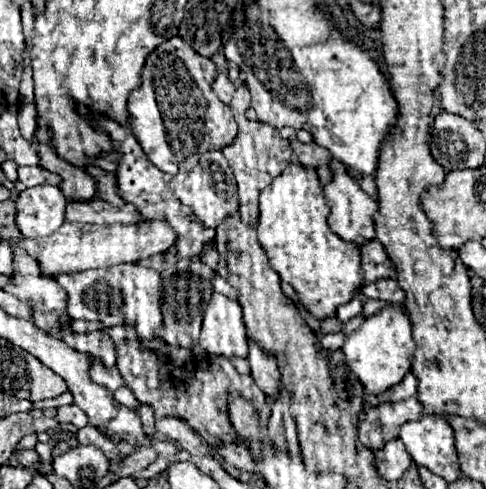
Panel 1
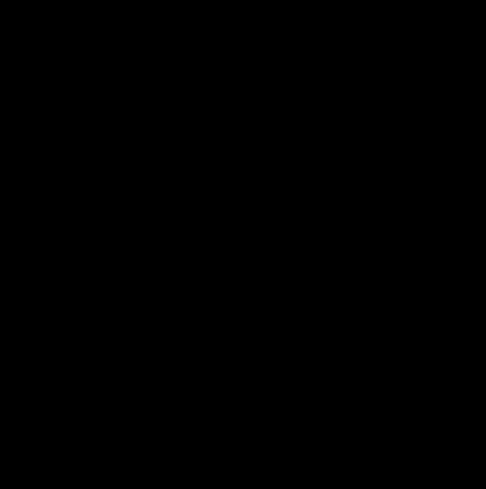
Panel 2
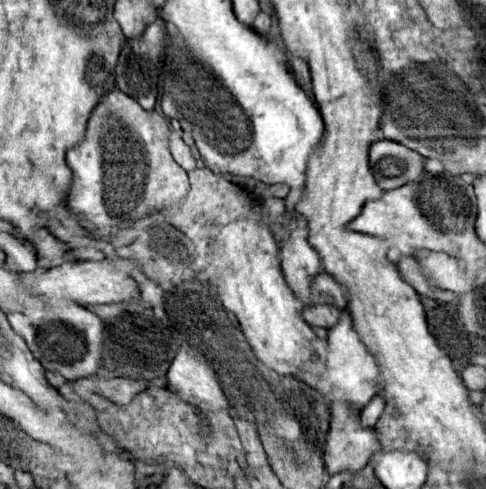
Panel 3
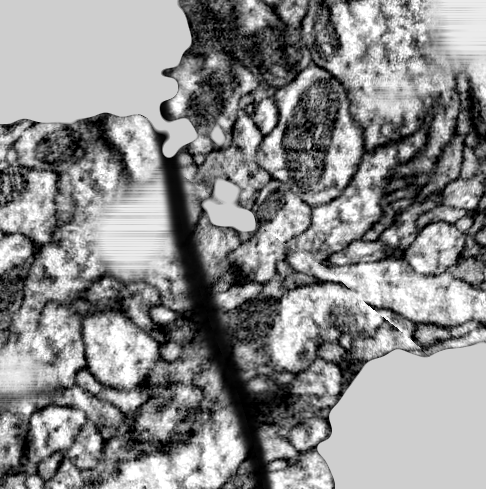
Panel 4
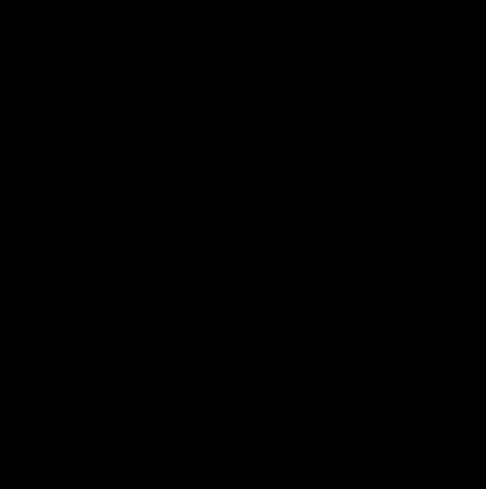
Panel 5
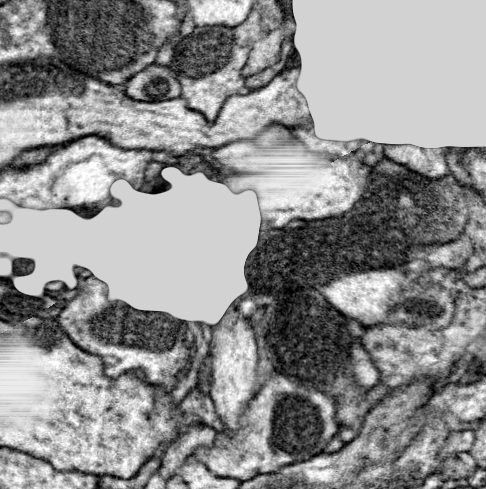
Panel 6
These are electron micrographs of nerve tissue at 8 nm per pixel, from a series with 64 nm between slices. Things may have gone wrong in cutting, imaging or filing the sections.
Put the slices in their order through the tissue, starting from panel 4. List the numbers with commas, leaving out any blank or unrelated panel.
4, 1, 3, 6

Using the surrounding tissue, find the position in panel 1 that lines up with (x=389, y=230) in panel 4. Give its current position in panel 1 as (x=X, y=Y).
(x=93, y=192)

